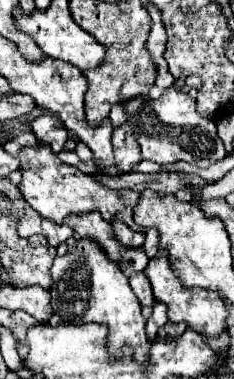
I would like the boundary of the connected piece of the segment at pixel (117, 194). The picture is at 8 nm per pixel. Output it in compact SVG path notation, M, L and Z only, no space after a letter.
M38 144L38 146L28 146L20 152L20 172L22 172L22 182L18 184L24 200L42 216L48 218L56 224L62 224L62 220L70 214L82 214L82 212L92 212L98 210L104 220L110 224L114 222L124 222L132 230L142 230L134 226L132 220L132 208L138 200L138 194L134 190L108 190L100 182L92 180L92 176L82 174L78 168L68 166L58 160L54 154L36 154L34 152L52 152L50 146Z

